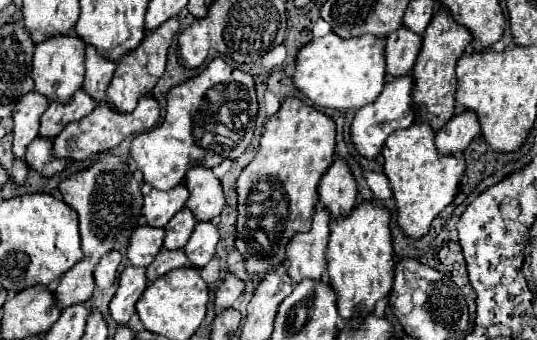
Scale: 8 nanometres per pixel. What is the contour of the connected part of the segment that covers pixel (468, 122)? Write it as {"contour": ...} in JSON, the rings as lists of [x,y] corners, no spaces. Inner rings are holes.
{"contour":[[[472,112],[454,116],[440,132],[436,132],[438,154],[460,154],[480,134],[480,124]]]}

